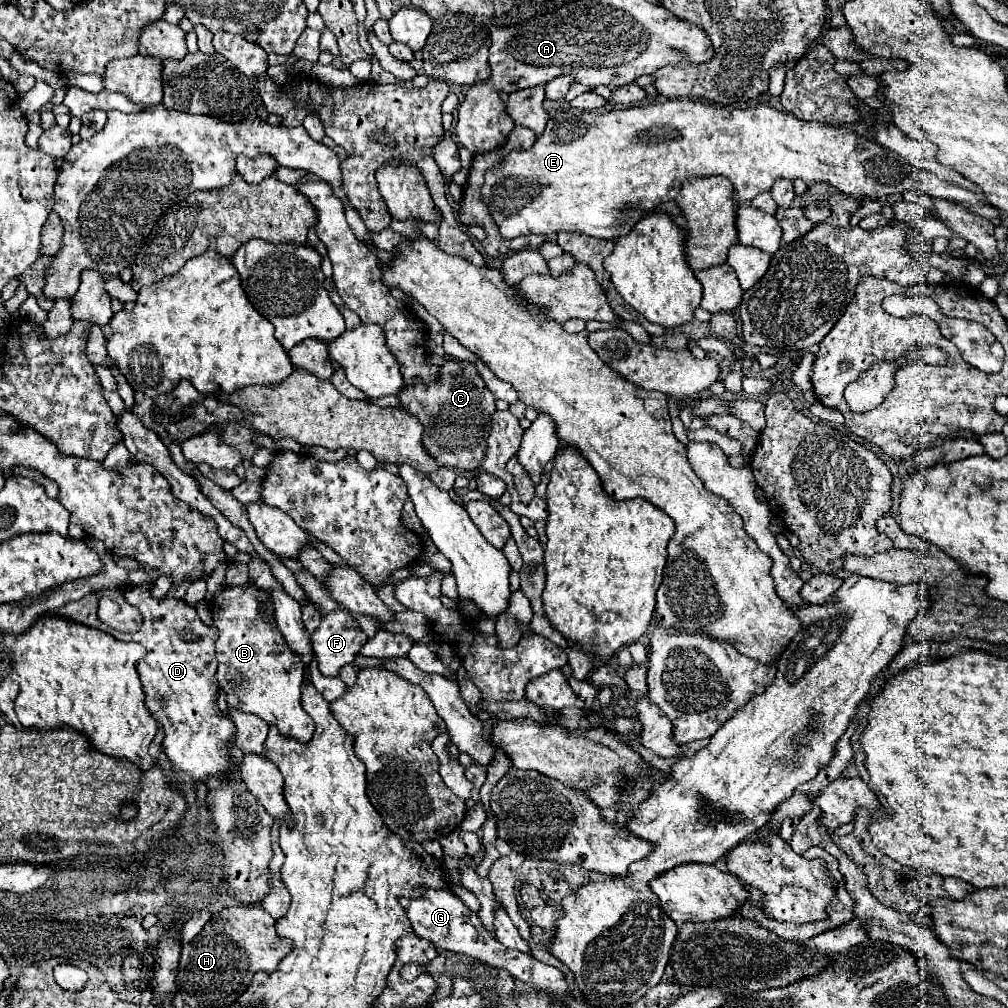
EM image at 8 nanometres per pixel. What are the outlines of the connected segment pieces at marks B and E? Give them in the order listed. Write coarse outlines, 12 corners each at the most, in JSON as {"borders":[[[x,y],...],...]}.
{"borders":[[[254,585],[212,601],[228,707],[308,743],[304,663]],[[670,99],[558,113],[486,171],[504,239],[616,239],[722,175],[986,199],[844,127]]]}

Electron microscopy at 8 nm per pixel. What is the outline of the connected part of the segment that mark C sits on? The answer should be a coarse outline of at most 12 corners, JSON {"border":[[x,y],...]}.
{"border":[[468,361],[398,393],[442,467],[476,469],[494,393]]}

